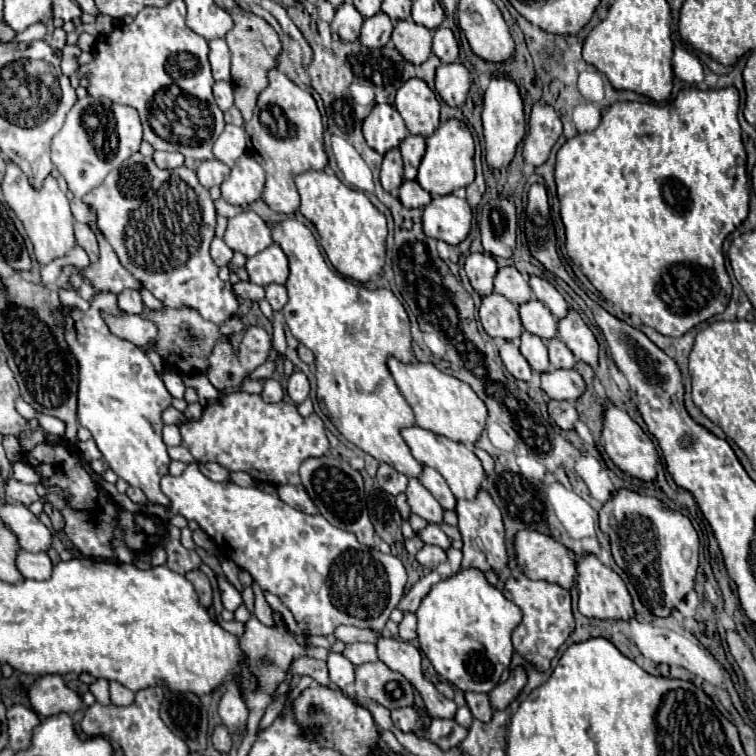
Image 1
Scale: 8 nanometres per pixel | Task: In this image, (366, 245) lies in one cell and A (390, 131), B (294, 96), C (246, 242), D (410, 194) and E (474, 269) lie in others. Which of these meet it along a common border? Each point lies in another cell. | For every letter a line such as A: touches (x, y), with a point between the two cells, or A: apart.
A: apart
B: touches (295, 184)
C: apart
D: apart
E: apart

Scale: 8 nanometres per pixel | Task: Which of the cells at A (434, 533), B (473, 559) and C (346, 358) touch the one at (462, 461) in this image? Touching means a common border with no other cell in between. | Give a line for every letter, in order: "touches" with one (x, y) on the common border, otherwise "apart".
A: apart
B: touches (469, 499)
C: touches (407, 444)

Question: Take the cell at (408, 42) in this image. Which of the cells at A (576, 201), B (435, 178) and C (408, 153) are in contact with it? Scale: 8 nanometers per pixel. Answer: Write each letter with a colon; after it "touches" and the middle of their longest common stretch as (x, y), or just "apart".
A: apart
B: apart
C: apart

